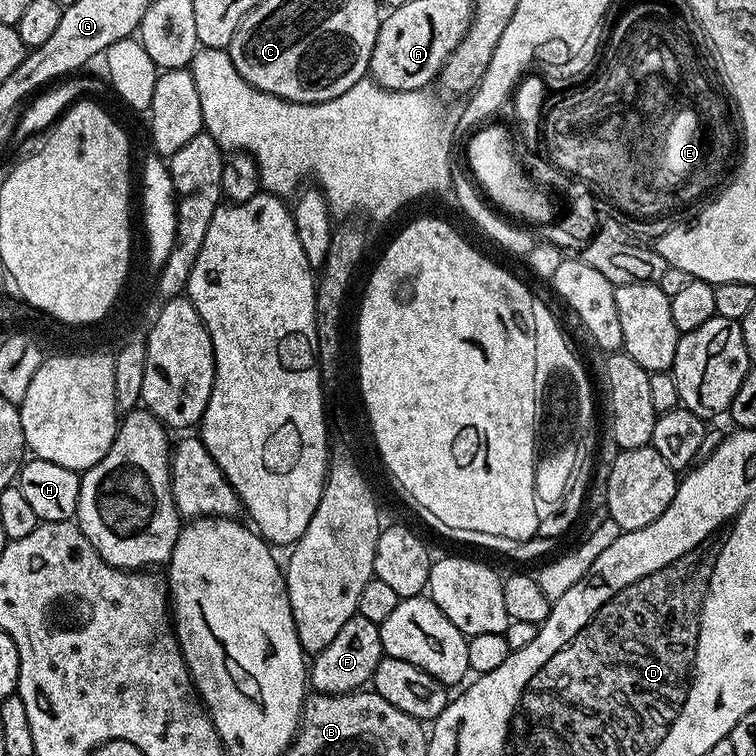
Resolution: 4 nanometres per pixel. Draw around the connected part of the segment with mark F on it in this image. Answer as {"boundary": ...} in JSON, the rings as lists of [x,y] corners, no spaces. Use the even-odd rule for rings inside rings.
{"boundary":[[[358,614],[351,616],[342,625],[342,630],[338,630],[334,642],[330,642],[326,650],[318,653],[320,664],[311,665],[311,691],[324,692],[328,696],[343,696],[346,692],[363,689],[371,681],[374,670],[378,670],[378,662],[384,656],[379,624],[370,622],[370,618],[362,618]]]}

